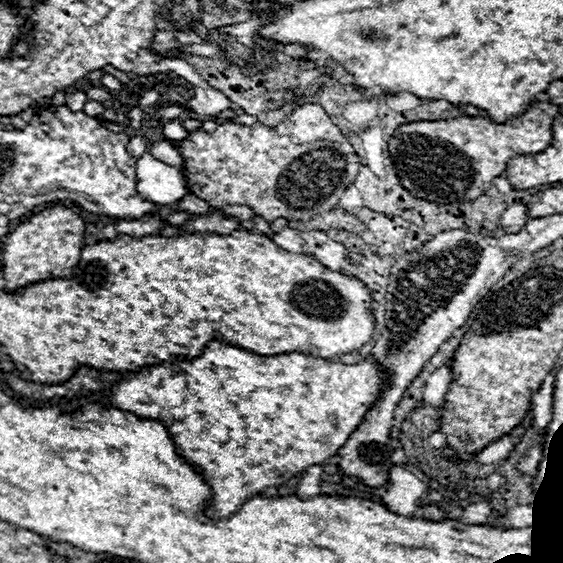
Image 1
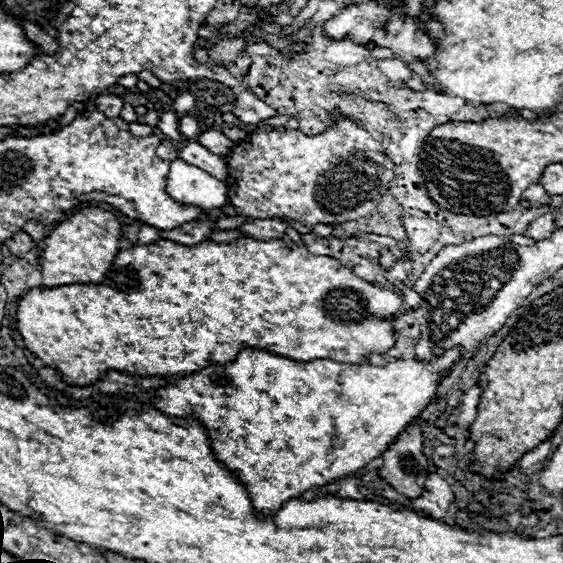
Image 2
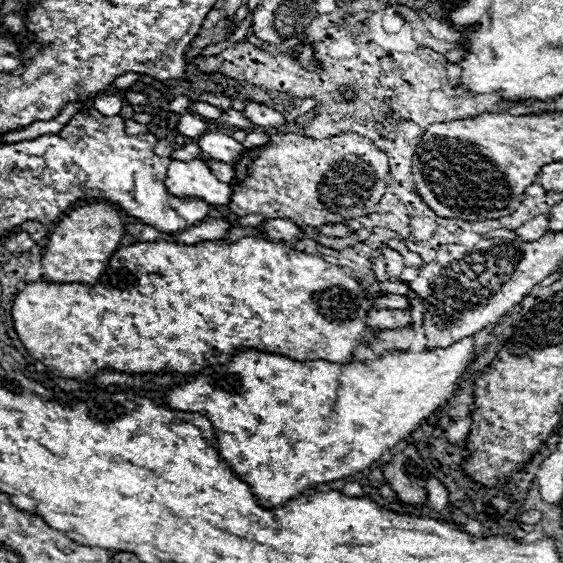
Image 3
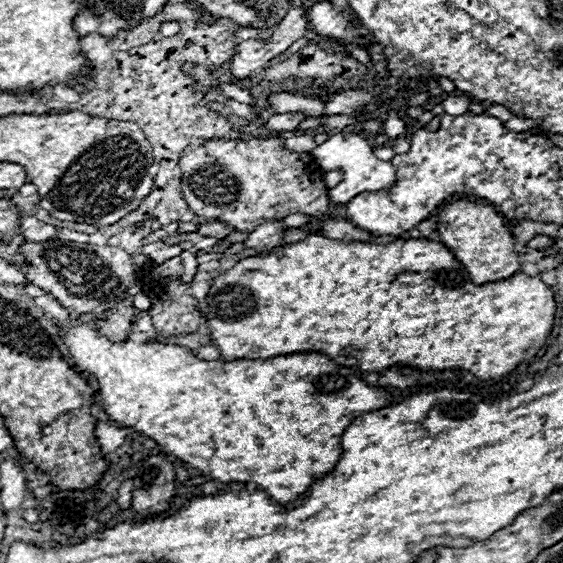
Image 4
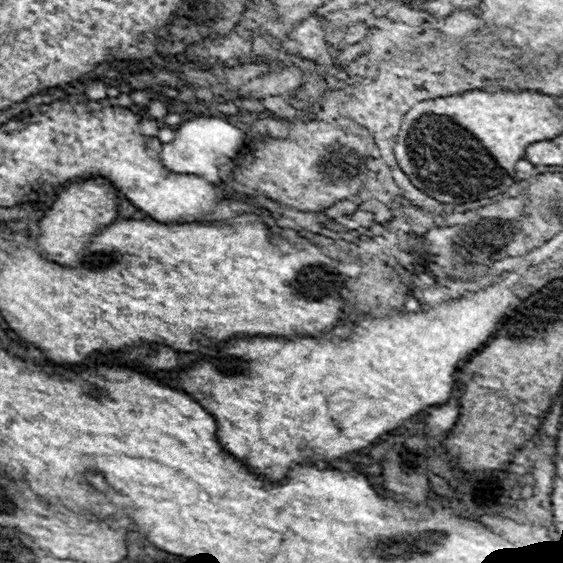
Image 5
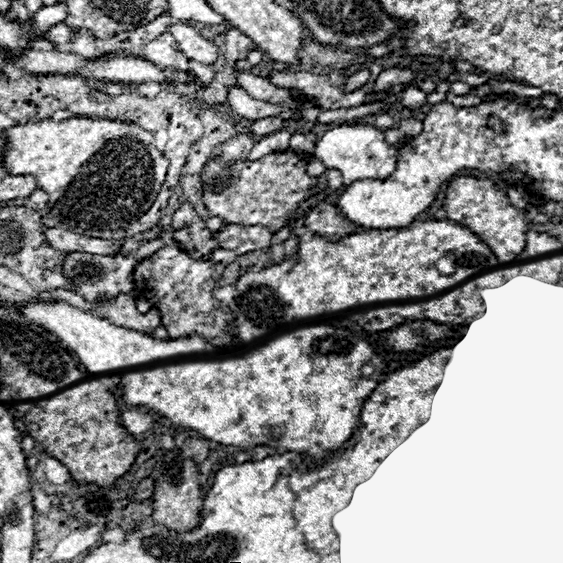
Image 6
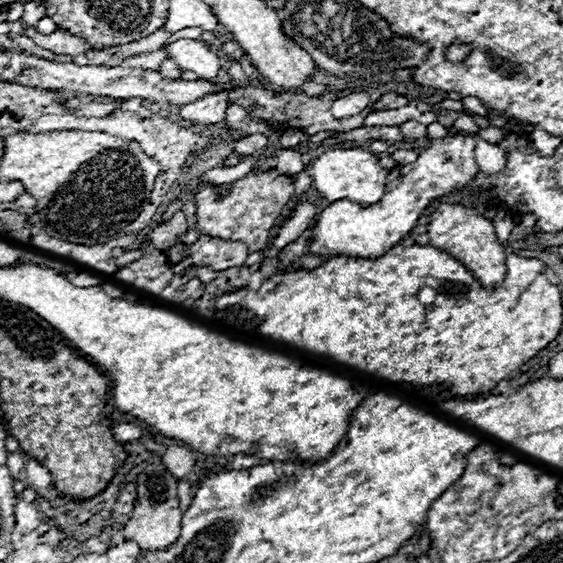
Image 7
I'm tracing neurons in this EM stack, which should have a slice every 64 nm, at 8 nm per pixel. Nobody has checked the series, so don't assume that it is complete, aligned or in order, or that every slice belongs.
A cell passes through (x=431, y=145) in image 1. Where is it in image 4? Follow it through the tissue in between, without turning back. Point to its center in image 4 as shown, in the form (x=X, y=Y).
(x=92, y=171)

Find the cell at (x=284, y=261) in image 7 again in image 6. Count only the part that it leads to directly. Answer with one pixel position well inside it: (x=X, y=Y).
(x=323, y=220)

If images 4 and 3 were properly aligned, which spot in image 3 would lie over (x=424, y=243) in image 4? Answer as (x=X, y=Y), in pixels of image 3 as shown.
(x=138, y=243)

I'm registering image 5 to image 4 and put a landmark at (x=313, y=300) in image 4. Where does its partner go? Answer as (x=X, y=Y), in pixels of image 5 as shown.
(x=241, y=281)

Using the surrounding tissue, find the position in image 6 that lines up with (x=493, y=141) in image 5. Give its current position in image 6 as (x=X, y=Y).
(x=65, y=169)

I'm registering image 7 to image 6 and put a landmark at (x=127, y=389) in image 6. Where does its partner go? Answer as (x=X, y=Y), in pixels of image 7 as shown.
(x=117, y=392)

